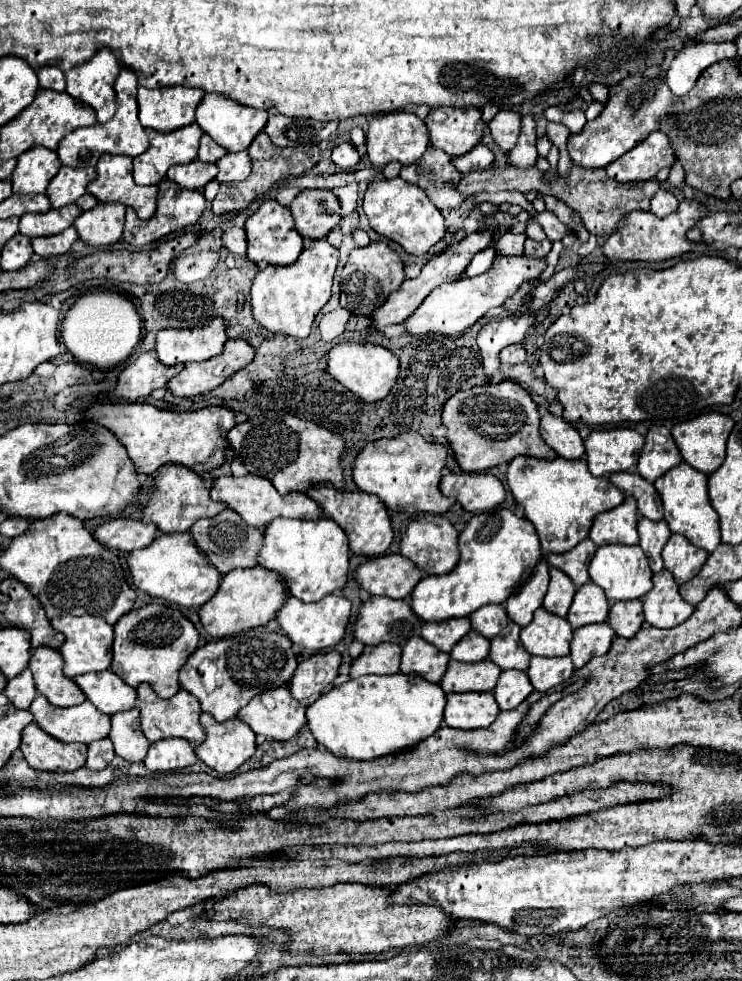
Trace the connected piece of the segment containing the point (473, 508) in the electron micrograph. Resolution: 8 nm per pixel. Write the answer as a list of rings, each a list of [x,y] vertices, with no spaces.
[[[445,473],[439,487],[445,497],[453,497],[465,511],[471,513],[493,511],[505,499],[503,483],[491,473]]]

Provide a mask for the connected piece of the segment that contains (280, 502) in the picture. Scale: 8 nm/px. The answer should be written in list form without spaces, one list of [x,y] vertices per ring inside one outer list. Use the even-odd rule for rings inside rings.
[[[255,475],[219,477],[213,481],[209,495],[213,501],[225,503],[229,509],[239,513],[247,525],[253,525],[257,529],[263,529],[269,521],[277,517],[295,517],[295,519],[321,519],[323,517],[321,507],[313,499],[309,499],[305,493],[279,495],[279,491],[273,487],[273,483],[269,483],[269,479],[261,479]]]

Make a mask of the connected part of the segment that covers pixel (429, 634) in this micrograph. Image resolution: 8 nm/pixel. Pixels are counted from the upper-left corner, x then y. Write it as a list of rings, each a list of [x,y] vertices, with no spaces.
[[[449,619],[445,623],[423,623],[421,637],[437,649],[451,653],[453,645],[471,629],[469,619]]]

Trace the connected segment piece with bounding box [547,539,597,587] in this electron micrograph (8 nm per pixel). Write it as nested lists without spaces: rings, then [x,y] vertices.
[[[583,539],[577,547],[573,547],[571,551],[567,553],[549,553],[547,555],[547,563],[551,567],[557,567],[561,569],[567,577],[571,577],[571,581],[581,587],[583,583],[589,581],[589,573],[587,573],[587,567],[589,567],[589,561],[591,557],[595,555],[597,547],[591,539]]]

